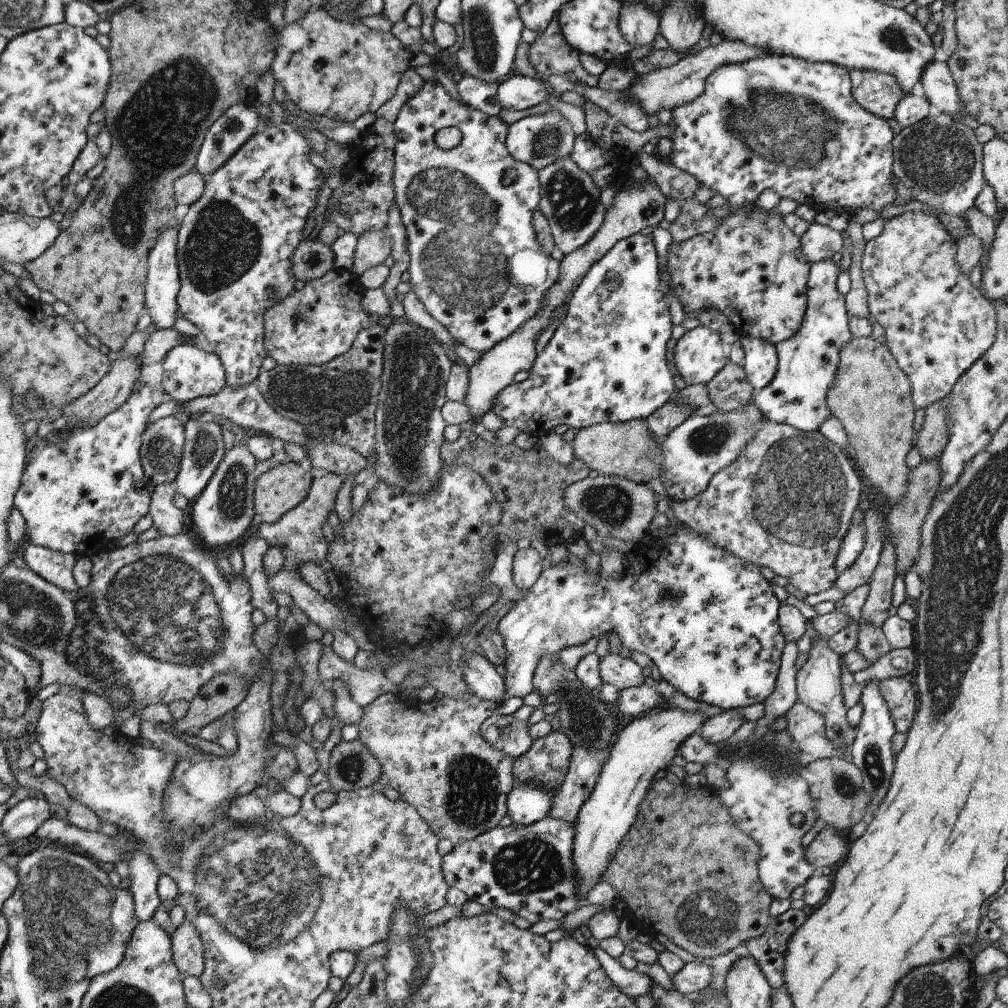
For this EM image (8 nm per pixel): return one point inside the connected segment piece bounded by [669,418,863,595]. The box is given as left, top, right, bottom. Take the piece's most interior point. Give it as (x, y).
(787, 501)

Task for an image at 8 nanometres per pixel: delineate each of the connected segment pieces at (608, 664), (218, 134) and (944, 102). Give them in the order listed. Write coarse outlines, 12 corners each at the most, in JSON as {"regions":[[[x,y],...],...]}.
{"regions":[[[609,653],[599,659],[602,682],[620,690],[645,682],[631,658]],[[233,104],[208,129],[195,170],[213,174],[256,135],[256,107]],[[946,61],[922,71],[925,97],[934,112],[954,117],[963,110]]]}

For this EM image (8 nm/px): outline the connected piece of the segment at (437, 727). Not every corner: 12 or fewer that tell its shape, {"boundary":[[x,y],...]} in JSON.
{"boundary":[[388,691],[357,724],[455,846],[500,824],[516,760],[479,733],[496,704]]}

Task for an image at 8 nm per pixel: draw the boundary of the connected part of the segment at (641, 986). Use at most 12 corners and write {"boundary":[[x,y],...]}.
{"boundary":[[600,947],[592,948],[608,978],[633,999],[650,995],[647,974],[622,967]]}

